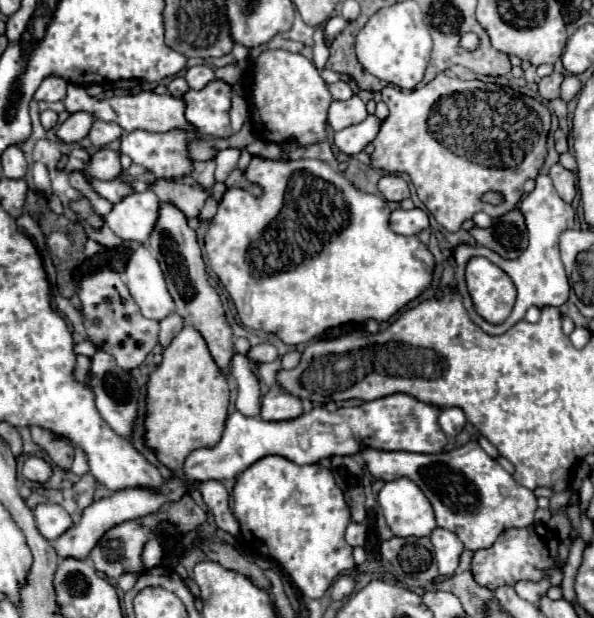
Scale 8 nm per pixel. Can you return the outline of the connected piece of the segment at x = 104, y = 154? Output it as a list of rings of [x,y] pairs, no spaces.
[[[102,148],[90,158],[88,172],[100,180],[114,180],[120,174],[120,154],[108,148]]]

